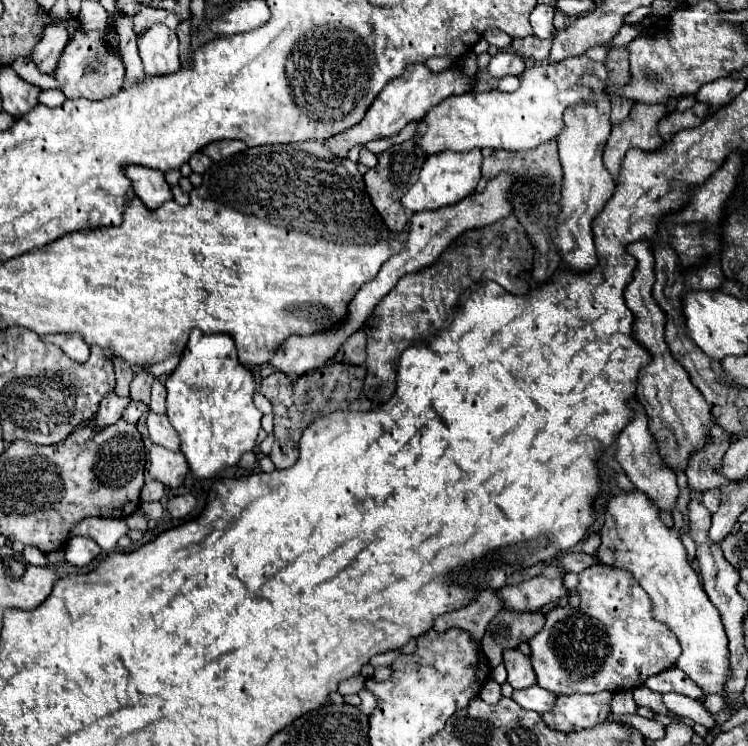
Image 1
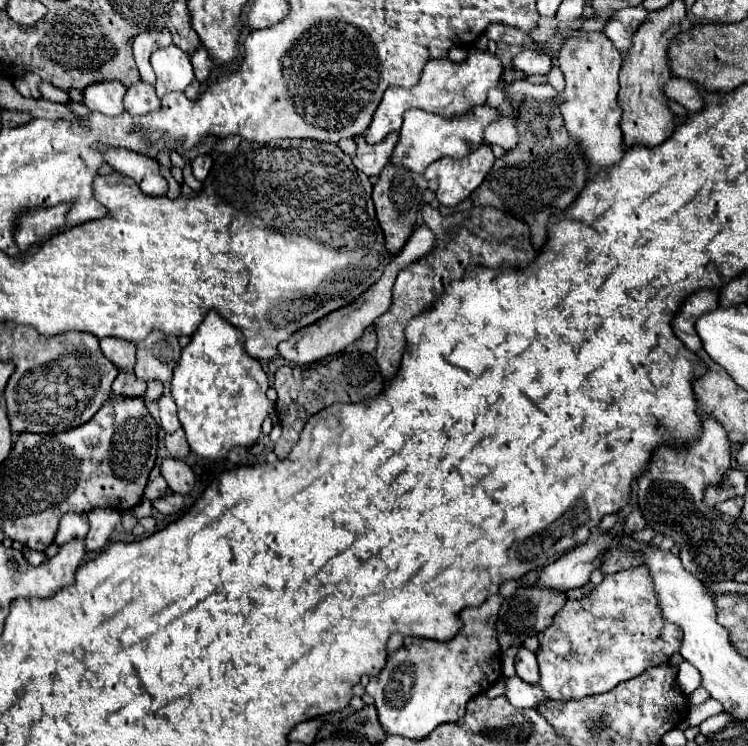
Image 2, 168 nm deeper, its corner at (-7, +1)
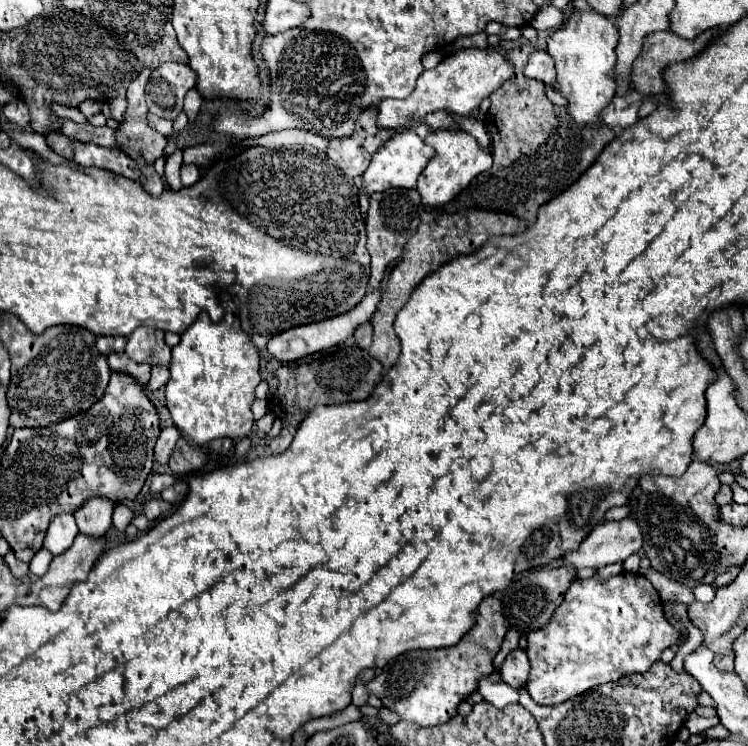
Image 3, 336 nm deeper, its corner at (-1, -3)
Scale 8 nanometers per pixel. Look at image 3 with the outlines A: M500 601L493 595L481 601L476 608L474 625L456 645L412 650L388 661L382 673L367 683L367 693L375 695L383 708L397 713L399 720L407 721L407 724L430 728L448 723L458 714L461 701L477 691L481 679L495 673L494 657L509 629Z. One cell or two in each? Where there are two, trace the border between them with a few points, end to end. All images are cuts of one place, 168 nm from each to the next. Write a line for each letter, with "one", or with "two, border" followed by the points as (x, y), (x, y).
A: one

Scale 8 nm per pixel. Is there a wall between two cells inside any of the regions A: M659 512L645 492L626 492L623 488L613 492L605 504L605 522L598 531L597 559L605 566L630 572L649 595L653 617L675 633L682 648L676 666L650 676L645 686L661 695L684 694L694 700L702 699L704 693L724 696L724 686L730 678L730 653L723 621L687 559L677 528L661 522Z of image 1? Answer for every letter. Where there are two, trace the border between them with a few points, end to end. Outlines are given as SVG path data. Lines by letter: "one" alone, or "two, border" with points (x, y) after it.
A: two, border (676, 666), (684, 671), (702, 689), (703, 693)

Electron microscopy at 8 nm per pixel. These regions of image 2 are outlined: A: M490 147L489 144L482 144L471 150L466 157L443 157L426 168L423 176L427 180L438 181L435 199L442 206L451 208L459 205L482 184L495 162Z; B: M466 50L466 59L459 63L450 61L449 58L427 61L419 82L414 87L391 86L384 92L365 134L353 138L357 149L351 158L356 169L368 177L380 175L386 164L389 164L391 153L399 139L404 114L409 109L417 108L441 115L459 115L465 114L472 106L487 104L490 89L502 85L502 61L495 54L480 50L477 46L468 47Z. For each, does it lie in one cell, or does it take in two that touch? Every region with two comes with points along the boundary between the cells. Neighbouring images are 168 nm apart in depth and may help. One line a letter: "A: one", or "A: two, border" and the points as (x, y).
A: one
B: two, border (399, 133), (392, 131), (378, 142), (372, 143), (367, 141), (364, 135)

